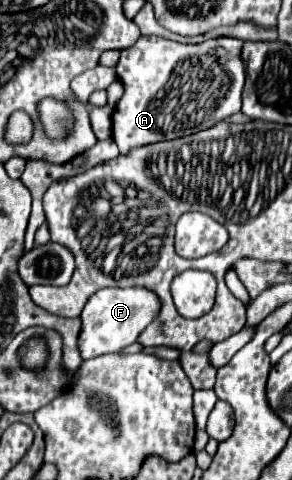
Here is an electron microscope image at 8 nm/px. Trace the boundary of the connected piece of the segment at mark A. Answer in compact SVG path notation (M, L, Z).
M140 36L138 42L122 50L120 62L116 66L118 78L124 82L124 96L112 114L112 138L122 156L130 154L132 148L182 138L200 130L206 130L226 116L240 110L242 86L244 86L244 64L240 60L242 40L236 38L216 38L202 44L178 44L158 36Z

